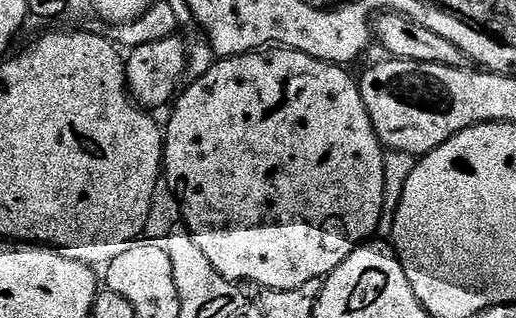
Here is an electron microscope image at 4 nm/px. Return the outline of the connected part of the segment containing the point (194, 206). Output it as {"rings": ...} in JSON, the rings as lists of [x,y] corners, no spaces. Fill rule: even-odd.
{"rings":[[[271,50],[266,54],[254,51],[248,52],[246,56],[228,56],[214,62],[216,64],[200,80],[193,81],[188,88],[186,85],[178,93],[170,109],[171,121],[165,124],[165,184],[175,191],[179,199],[179,208],[183,211],[182,223],[193,234],[197,246],[201,246],[205,258],[213,262],[213,270],[217,270],[217,274],[226,280],[250,282],[255,286],[260,284],[260,289],[273,292],[297,290],[297,286],[305,286],[305,282],[323,280],[337,266],[341,266],[341,262],[345,262],[354,248],[370,241],[378,233],[385,202],[385,149],[373,130],[373,122],[365,110],[356,77],[351,77],[346,67],[294,50]]]}

